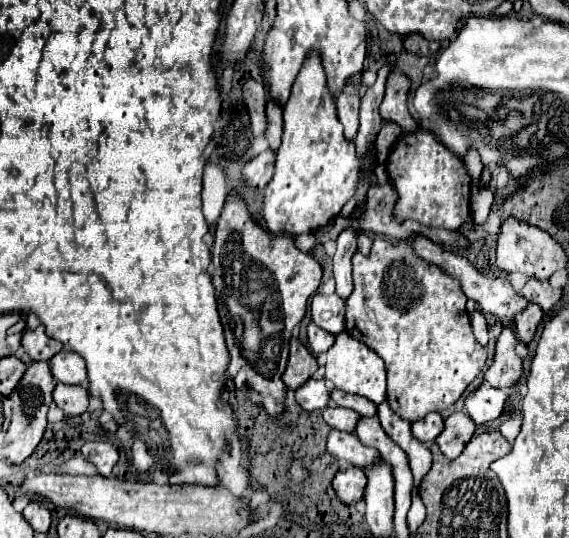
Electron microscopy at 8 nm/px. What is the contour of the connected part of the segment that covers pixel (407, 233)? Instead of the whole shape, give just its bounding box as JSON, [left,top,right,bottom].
[315,183,469,248]

